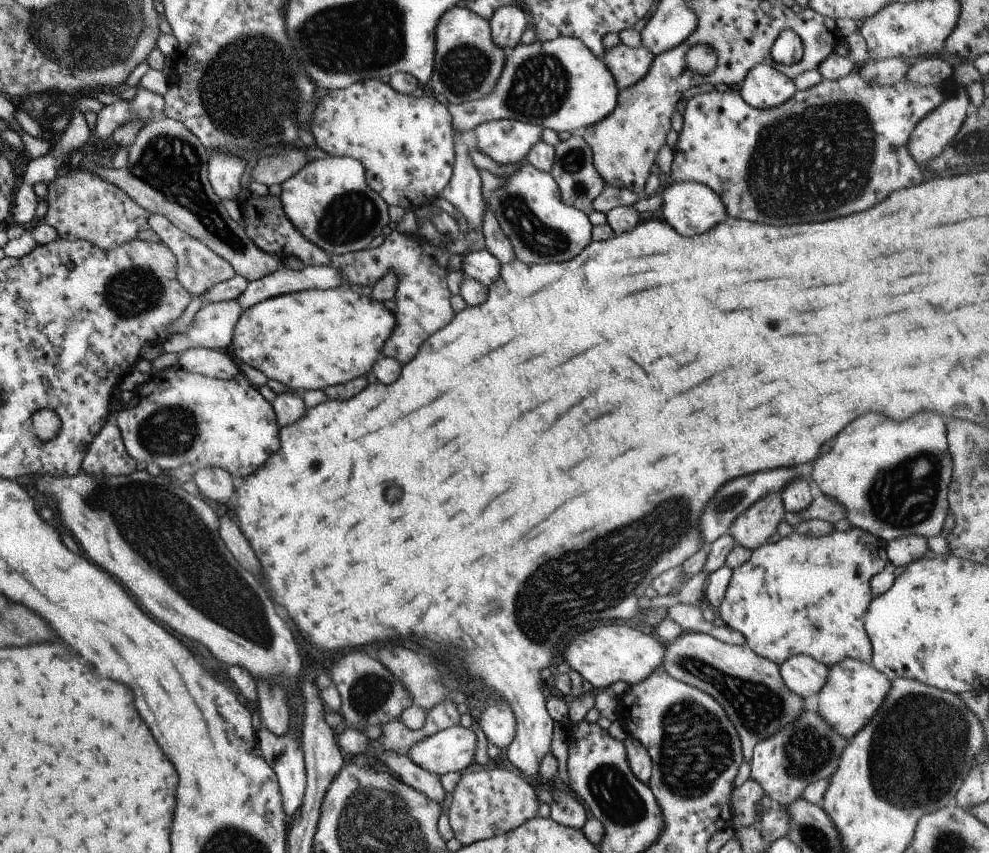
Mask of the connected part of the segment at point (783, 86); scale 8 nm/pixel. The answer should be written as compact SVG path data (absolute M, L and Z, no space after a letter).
M759 63L746 72L738 93L745 104L756 109L768 109L783 104L795 91L792 80L772 66Z

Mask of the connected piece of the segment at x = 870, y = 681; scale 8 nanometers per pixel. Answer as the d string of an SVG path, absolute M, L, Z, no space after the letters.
M845 658L841 662L828 667L825 684L817 693L816 713L829 726L832 726L837 734L850 739L876 713L878 706L888 693L889 687L890 680L870 664Z

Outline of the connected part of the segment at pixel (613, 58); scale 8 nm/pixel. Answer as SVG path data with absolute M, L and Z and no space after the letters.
M620 42L610 49L605 49L601 60L605 68L609 69L615 86L620 91L643 78L653 57L646 48L631 48Z

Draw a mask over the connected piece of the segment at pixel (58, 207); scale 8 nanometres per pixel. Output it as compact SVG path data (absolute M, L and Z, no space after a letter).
M77 167L62 170L47 184L46 192L48 205L41 222L54 228L61 239L82 239L98 249L108 251L127 240L131 242L138 239L137 234L149 228L149 211L118 186L87 169Z

